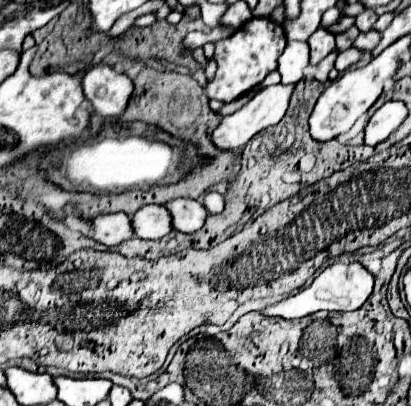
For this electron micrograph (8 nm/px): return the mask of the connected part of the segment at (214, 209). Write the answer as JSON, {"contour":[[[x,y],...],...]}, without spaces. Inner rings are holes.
{"contour":[[[205,193],[203,195],[203,207],[207,209],[207,213],[221,213],[223,211],[223,195],[219,193]]]}

